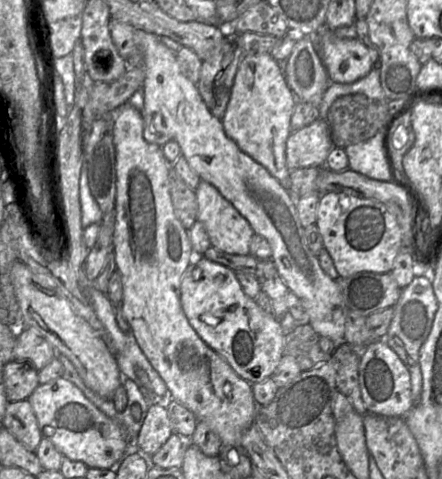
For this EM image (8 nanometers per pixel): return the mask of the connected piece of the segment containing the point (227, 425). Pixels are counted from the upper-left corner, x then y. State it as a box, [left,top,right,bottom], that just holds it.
[101,102,257,446]

